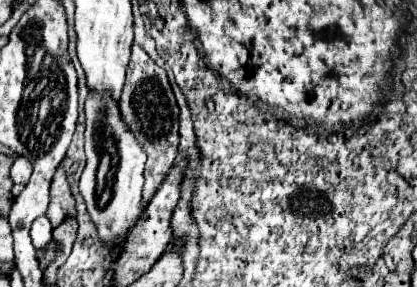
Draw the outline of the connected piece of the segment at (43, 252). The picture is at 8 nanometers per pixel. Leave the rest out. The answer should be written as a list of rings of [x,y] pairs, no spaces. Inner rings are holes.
[[[55,238],[47,244],[47,248],[37,250],[37,258],[39,258],[39,266],[41,266],[41,270],[45,270],[45,266],[49,266],[49,264],[57,258],[57,254],[59,254],[59,244],[57,244]]]

